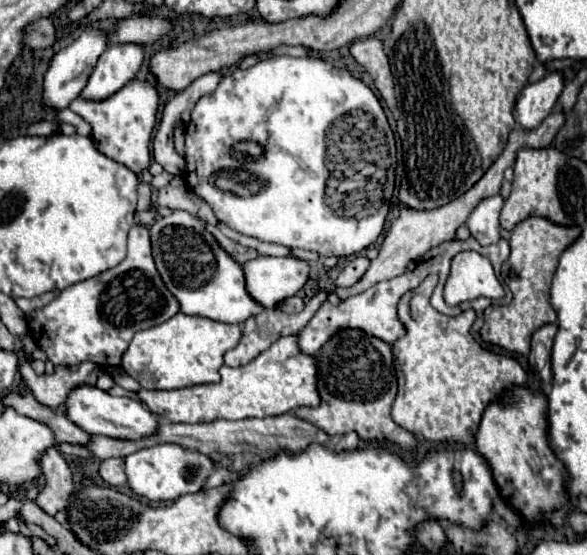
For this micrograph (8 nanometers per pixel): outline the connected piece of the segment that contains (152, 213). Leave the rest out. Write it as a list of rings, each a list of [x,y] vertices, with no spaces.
[[[152,203],[151,208],[144,211],[136,213],[134,216],[134,221],[138,225],[151,225],[157,216],[157,204]]]

